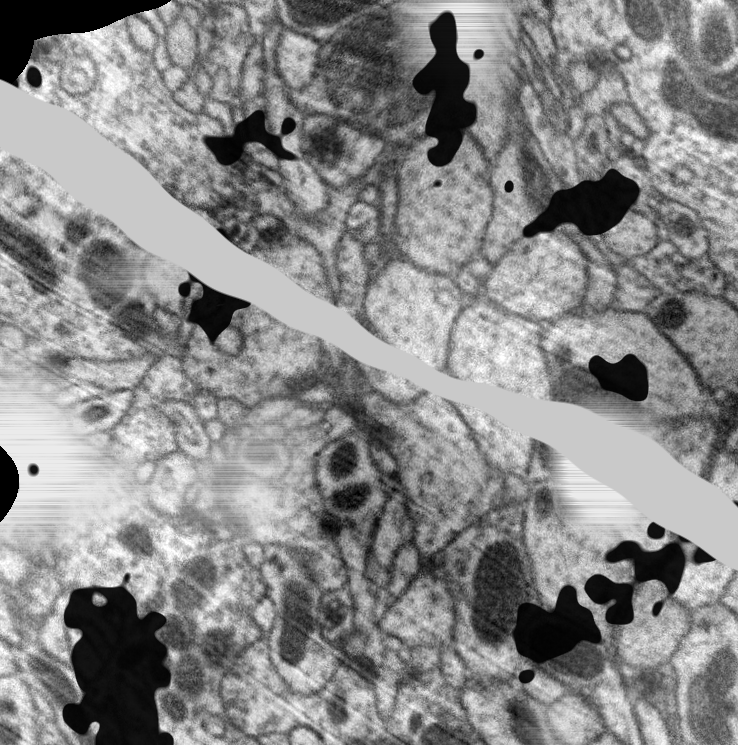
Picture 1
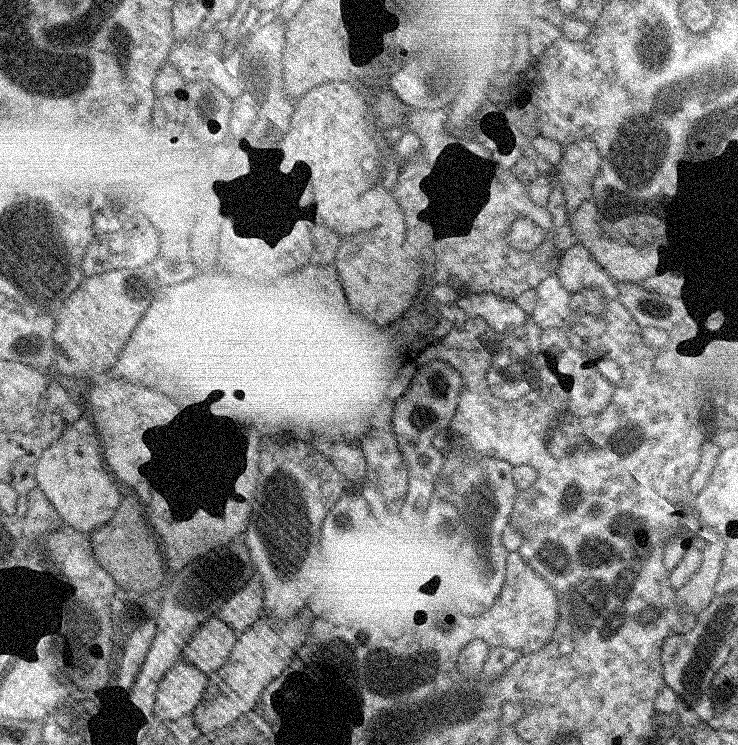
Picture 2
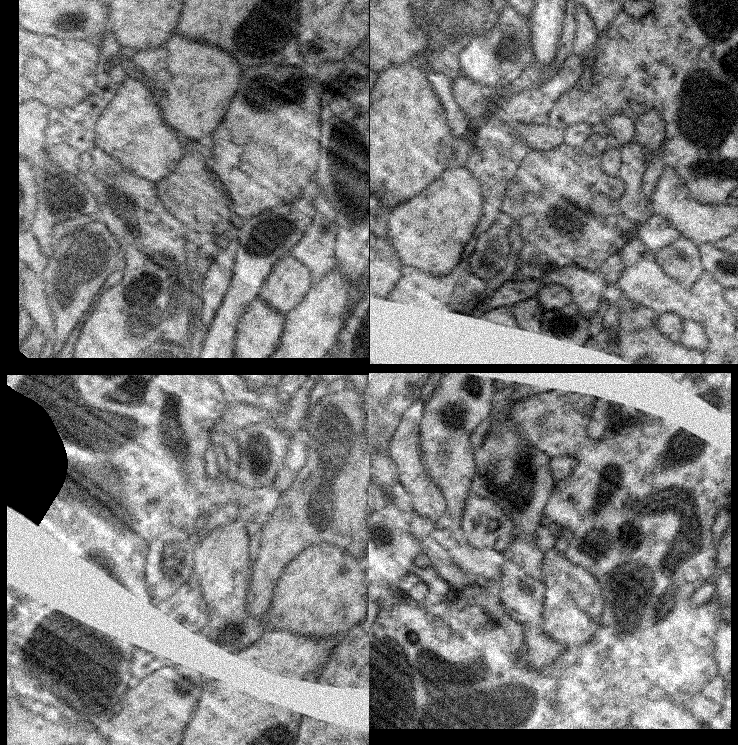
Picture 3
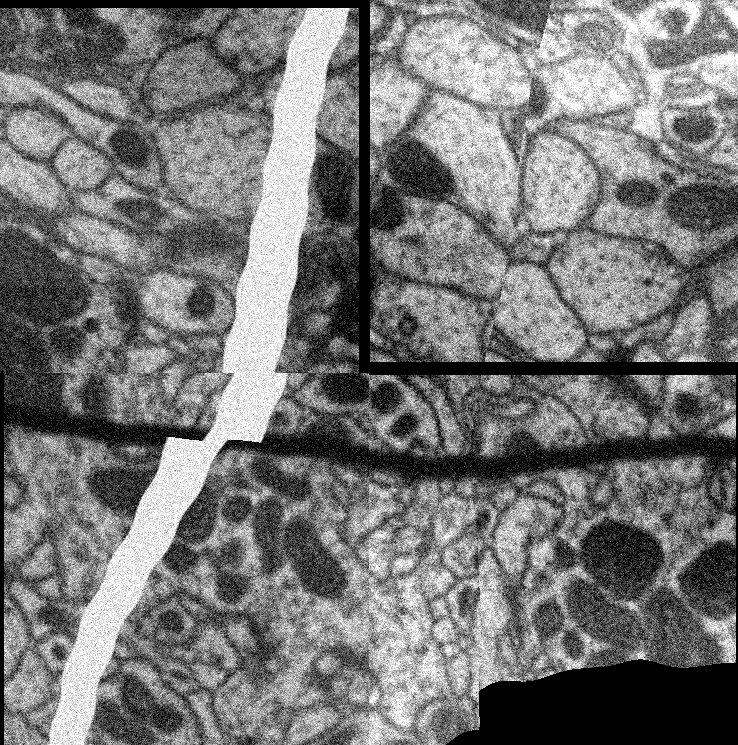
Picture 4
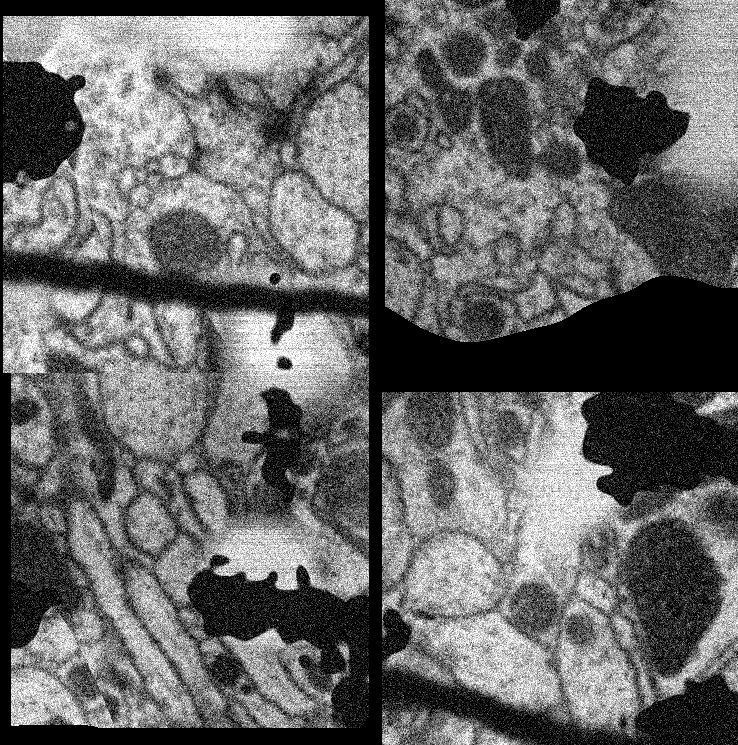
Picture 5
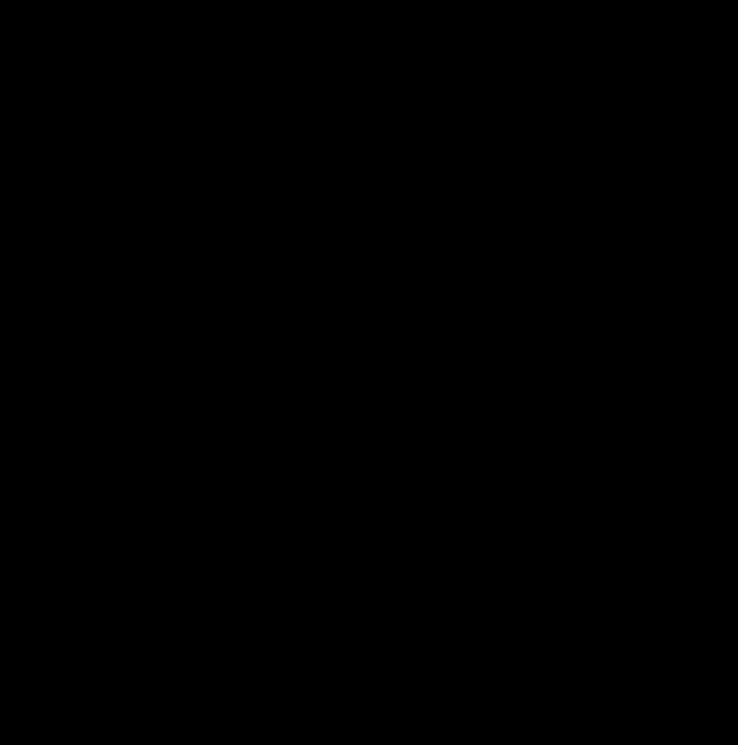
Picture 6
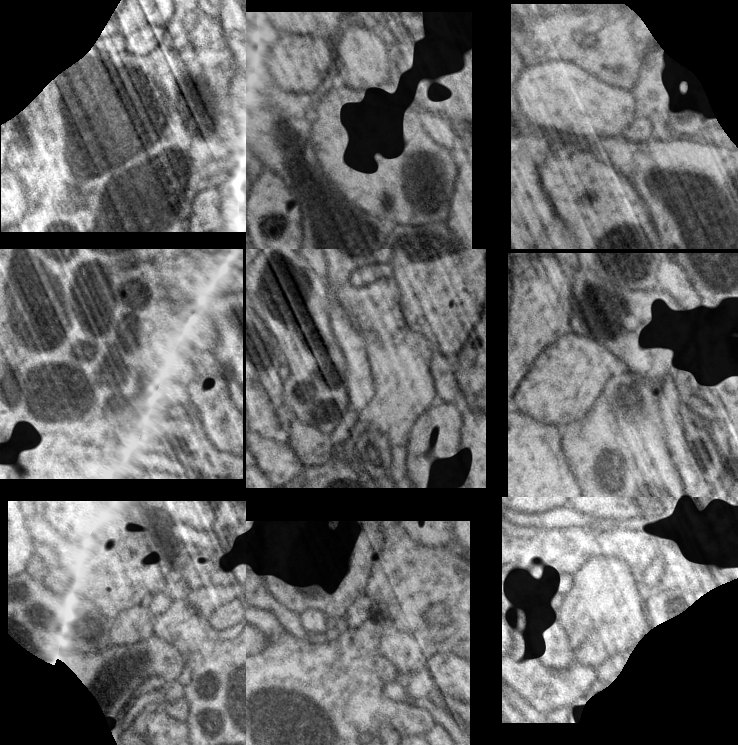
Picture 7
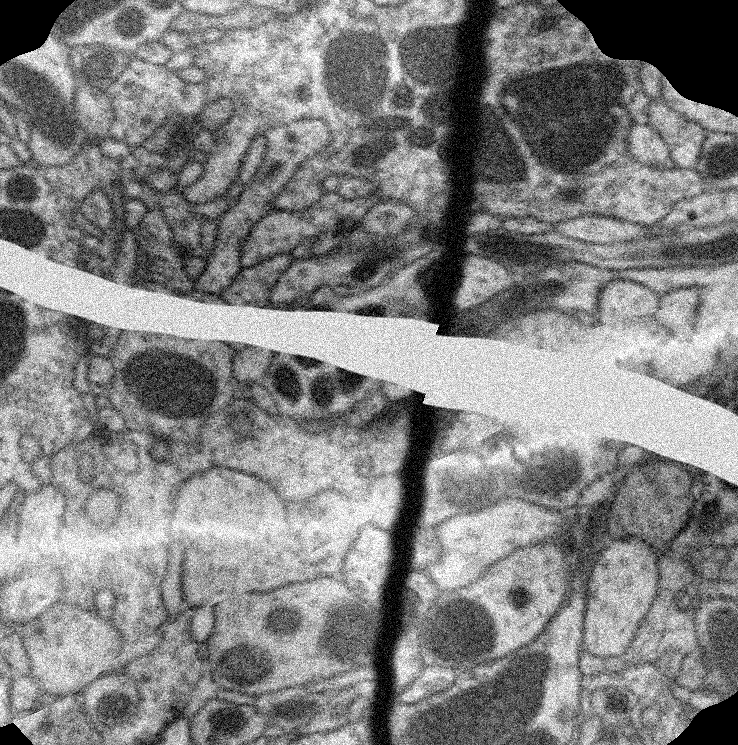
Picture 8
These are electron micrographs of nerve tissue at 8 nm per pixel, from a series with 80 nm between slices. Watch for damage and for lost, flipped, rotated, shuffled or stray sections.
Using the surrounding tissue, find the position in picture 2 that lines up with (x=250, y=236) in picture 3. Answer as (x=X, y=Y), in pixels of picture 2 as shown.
(x=179, y=591)

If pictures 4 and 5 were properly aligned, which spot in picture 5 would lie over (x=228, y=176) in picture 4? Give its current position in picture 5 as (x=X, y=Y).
(x=142, y=382)

